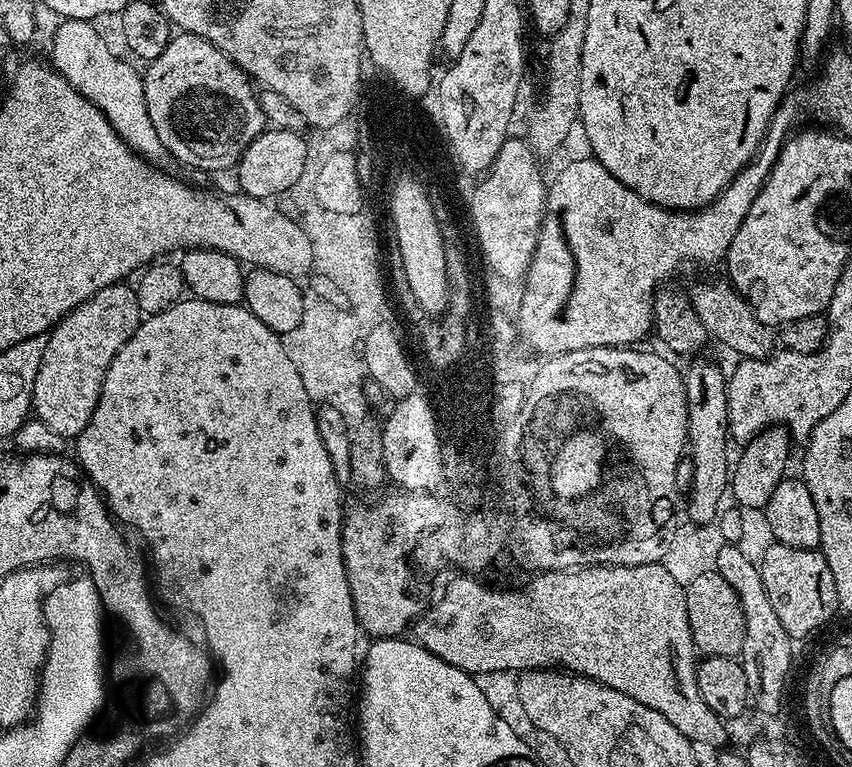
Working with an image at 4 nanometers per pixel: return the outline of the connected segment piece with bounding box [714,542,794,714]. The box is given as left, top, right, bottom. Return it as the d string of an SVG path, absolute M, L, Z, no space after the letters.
M725 542L721 546L714 568L722 578L726 578L726 582L730 582L730 586L734 586L734 594L738 594L742 602L742 614L746 618L746 638L742 642L738 659L746 670L751 703L763 714L767 709L776 708L780 682L786 667L794 661L794 640L786 634L782 622L778 622L774 606L770 606L770 598L766 595L766 586L762 586L762 574L758 564L745 557L743 547L735 546L732 542Z

